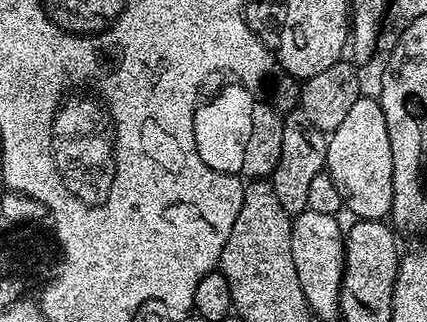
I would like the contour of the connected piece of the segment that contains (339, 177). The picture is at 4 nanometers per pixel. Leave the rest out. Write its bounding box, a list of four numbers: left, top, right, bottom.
[326,94,394,220]

